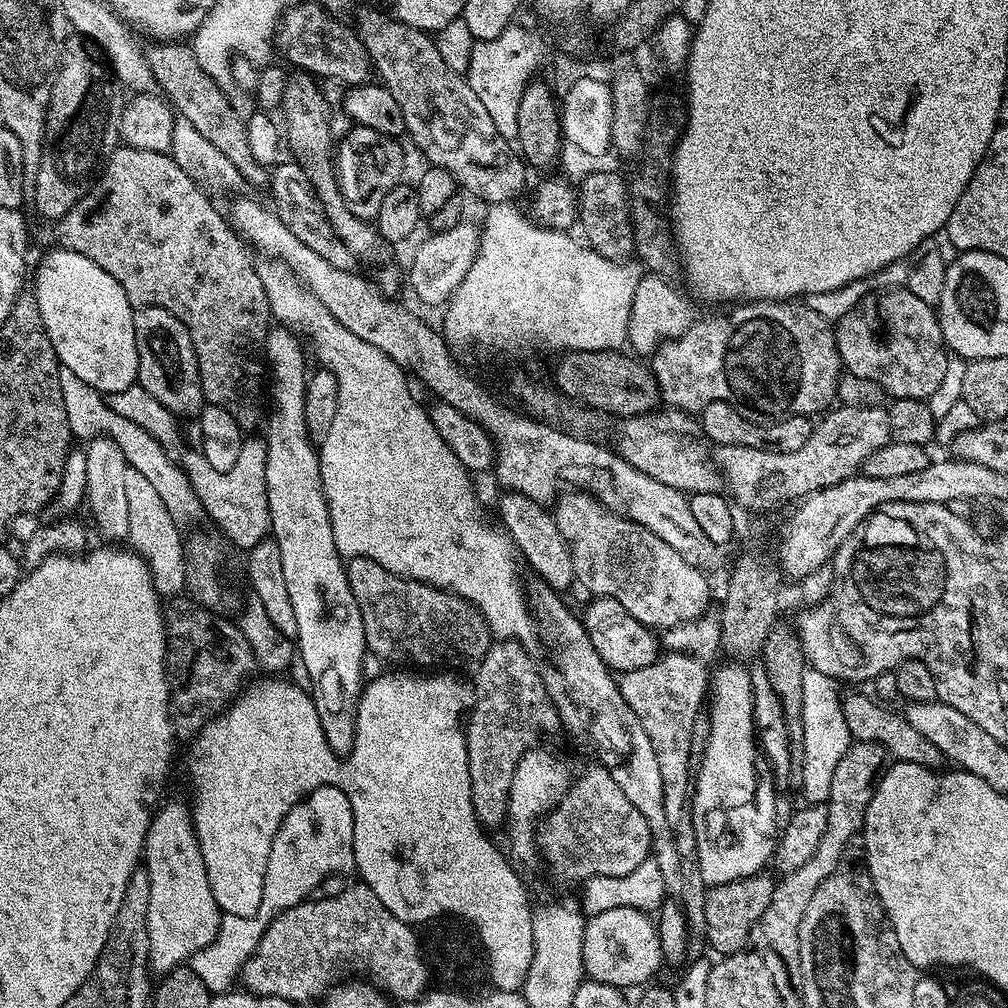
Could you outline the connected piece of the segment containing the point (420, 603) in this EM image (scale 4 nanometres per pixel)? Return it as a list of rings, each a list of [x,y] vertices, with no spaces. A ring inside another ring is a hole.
[[[361,556],[347,561],[346,571],[354,602],[358,602],[358,610],[362,610],[367,651],[371,655],[373,652],[380,660],[389,660],[392,663],[389,665],[415,666],[420,670],[460,670],[456,668],[468,668],[471,664],[472,667],[479,665],[492,647],[494,637],[488,631],[488,623],[484,616],[469,600],[463,600],[455,592],[447,592],[417,580],[404,580],[401,576],[390,574],[390,570],[378,566],[378,562]]]

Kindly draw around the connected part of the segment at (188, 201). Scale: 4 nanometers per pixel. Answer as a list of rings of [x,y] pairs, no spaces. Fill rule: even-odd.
[[[118,146],[110,154],[110,158],[104,164],[104,170],[93,183],[92,188],[76,203],[61,220],[55,221],[56,236],[59,247],[66,251],[76,251],[85,255],[90,261],[97,263],[102,270],[106,270],[110,277],[118,282],[119,286],[126,292],[126,296],[134,309],[137,308],[164,308],[178,322],[186,326],[190,338],[194,342],[194,354],[198,358],[198,370],[202,382],[202,394],[205,401],[214,407],[221,407],[234,418],[240,429],[245,433],[252,432],[261,427],[266,416],[266,361],[264,358],[264,343],[268,337],[268,330],[273,323],[272,308],[266,298],[266,290],[262,286],[260,269],[257,261],[252,261],[249,245],[245,243],[239,232],[232,227],[229,217],[224,216],[212,205],[212,200],[199,188],[197,181],[178,162],[172,159],[167,152],[155,152],[154,150],[138,150],[127,146]]]

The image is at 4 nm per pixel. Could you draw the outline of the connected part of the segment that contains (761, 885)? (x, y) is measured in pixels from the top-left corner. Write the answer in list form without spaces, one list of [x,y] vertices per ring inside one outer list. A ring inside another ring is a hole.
[[[767,871],[755,872],[753,876],[738,878],[734,882],[711,885],[705,891],[706,937],[708,944],[720,956],[733,956],[748,946],[750,930],[766,914],[766,906],[770,906],[770,898],[774,894],[776,880],[767,876]]]

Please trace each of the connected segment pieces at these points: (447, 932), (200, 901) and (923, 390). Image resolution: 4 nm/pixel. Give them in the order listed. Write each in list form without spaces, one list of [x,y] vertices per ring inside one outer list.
[[[441,909],[440,912],[420,920],[406,920],[391,910],[388,910],[388,914],[389,919],[401,924],[412,936],[417,960],[428,976],[424,984],[421,984],[422,993],[434,991],[473,995],[502,992],[502,987],[496,982],[491,949],[480,932],[479,924],[467,913],[456,912],[455,909]]]
[[[167,800],[155,809],[148,823],[142,857],[150,884],[146,906],[148,967],[159,974],[181,967],[196,951],[214,941],[222,915],[210,890],[206,864],[192,824],[192,809],[185,801],[183,804],[180,800]]]
[[[907,287],[862,298],[834,328],[840,363],[851,375],[878,382],[897,400],[927,400],[946,375],[949,349],[940,329],[937,309],[914,298]]]

